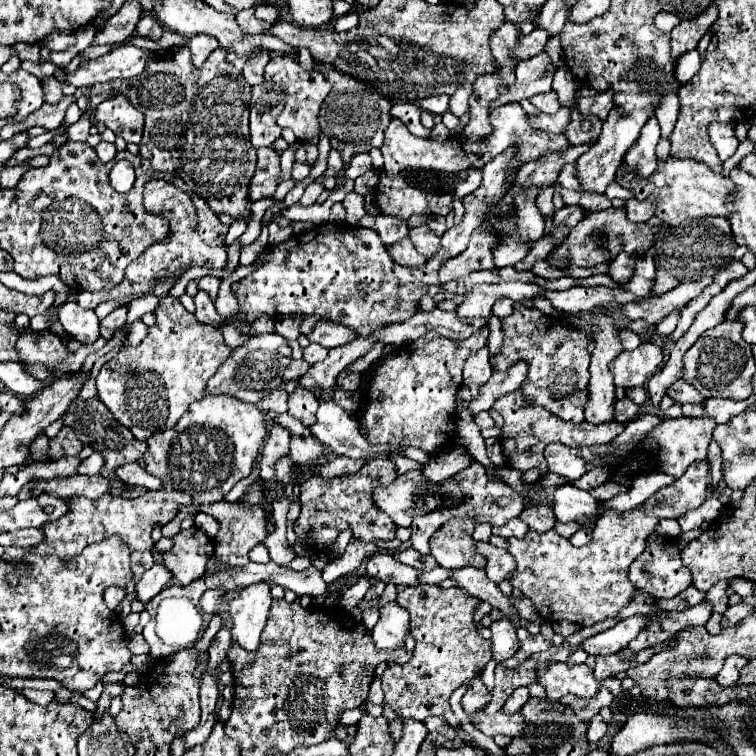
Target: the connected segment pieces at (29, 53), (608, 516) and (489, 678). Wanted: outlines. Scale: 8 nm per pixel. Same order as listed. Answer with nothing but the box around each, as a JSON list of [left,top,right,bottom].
[[16,45,42,63],[508,461,710,627],[480,659,496,691]]

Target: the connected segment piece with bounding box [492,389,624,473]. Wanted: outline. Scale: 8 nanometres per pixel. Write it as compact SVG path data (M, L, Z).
M512 391L502 397L498 397L492 405L494 411L498 411L504 417L504 433L502 433L502 449L508 457L512 453L512 467L516 469L538 469L540 473L546 473L546 459L544 459L544 449L548 443L564 443L568 447L592 447L592 445L604 445L610 443L616 435L624 431L624 425L618 421L608 421L602 425L592 425L592 423L582 423L574 425L568 421L558 419L550 411L526 403L526 397L522 397L522 391Z

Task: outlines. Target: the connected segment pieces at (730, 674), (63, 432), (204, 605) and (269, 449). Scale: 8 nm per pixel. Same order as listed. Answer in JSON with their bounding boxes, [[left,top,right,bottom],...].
[[716,655,746,687],[48,427,82,461],[200,589,228,617],[260,425,290,479]]

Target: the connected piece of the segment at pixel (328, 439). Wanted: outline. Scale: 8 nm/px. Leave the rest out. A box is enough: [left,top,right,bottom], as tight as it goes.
[310,401,388,459]

